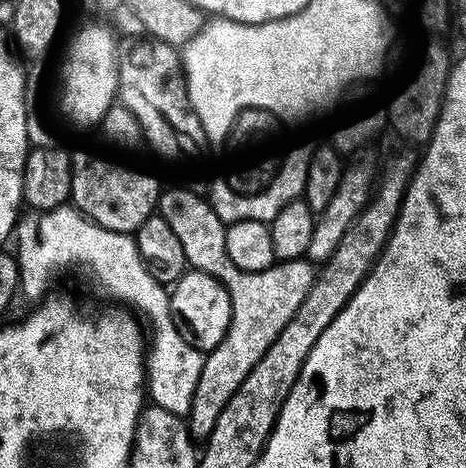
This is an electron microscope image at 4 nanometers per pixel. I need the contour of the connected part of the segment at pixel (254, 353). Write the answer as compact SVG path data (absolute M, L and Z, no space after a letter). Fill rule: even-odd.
M179 187L160 194L158 214L169 221L173 234L180 239L188 268L212 275L227 290L231 302L231 324L223 340L213 350L206 352L201 377L193 393L191 413L185 419L192 439L203 441L211 434L213 425L217 425L221 409L225 409L225 405L237 393L241 381L249 377L261 357L265 357L269 345L277 341L285 325L289 325L293 313L297 313L305 297L309 297L311 286L317 278L317 267L302 258L279 261L263 271L237 269L237 265L229 261L229 249L225 249L228 224L223 223L222 217L199 196L202 194Z

